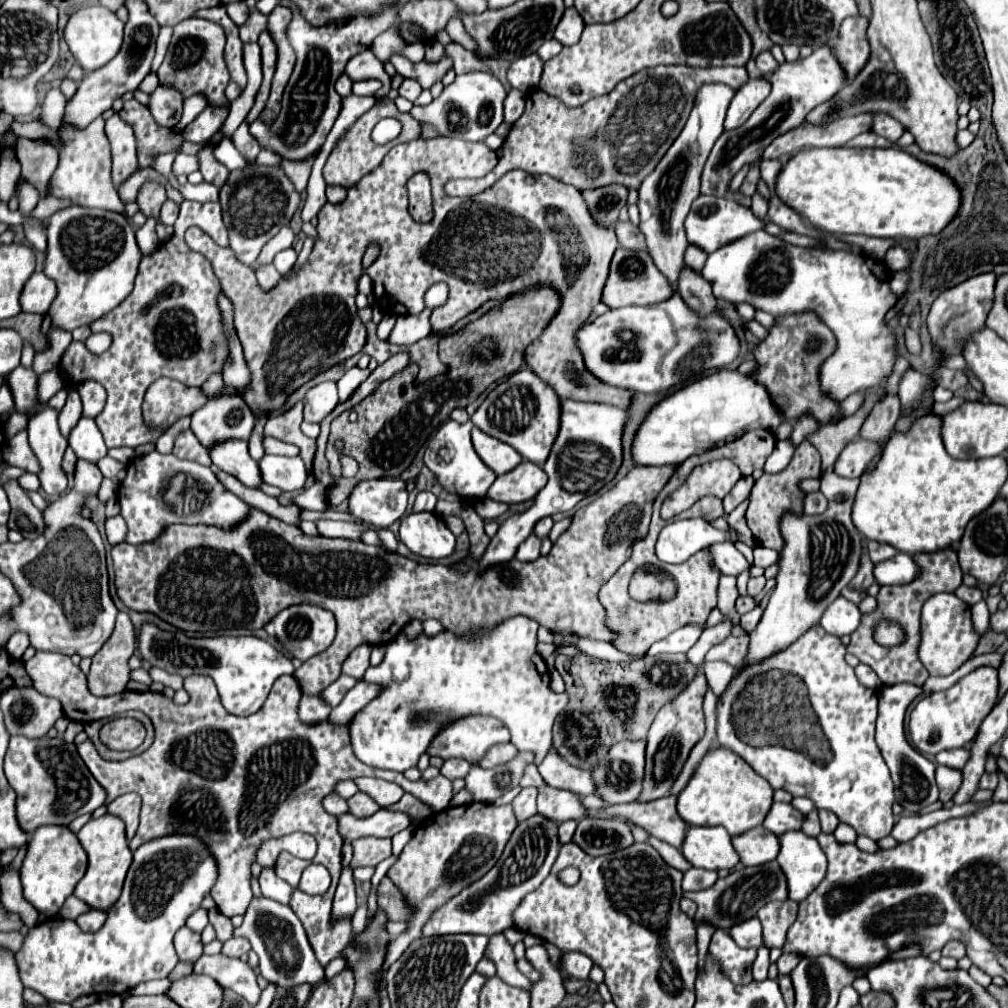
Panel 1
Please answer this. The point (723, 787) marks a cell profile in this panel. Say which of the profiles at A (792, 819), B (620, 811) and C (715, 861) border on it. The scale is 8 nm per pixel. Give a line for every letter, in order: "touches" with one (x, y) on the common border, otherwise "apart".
A: touches (767, 814)
B: touches (679, 814)
C: touches (714, 825)

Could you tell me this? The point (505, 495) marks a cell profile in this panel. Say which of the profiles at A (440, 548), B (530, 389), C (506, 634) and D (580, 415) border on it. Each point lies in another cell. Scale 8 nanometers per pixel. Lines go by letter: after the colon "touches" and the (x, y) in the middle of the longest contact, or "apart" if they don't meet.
A: apart
B: touches (533, 462)
C: apart
D: touches (546, 481)

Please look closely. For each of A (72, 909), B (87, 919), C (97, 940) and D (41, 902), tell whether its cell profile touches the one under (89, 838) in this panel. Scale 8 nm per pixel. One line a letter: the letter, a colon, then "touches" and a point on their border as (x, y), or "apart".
A: touches (82, 900)
B: touches (99, 909)
C: touches (123, 882)
D: touches (87, 861)

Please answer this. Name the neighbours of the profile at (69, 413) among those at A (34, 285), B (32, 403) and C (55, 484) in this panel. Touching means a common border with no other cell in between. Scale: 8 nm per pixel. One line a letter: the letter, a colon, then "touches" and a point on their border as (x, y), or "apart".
A: apart
B: apart
C: touches (59, 428)

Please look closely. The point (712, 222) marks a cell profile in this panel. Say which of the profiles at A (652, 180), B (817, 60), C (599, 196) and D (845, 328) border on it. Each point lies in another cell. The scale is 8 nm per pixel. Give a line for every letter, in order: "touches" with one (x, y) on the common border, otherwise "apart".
A: touches (686, 217)
B: touches (714, 194)
C: apart
D: touches (735, 240)

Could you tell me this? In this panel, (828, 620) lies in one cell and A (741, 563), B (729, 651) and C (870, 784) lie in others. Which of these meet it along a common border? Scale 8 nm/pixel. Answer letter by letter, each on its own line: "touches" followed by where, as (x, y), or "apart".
A: apart
B: apart
C: touches (828, 632)

